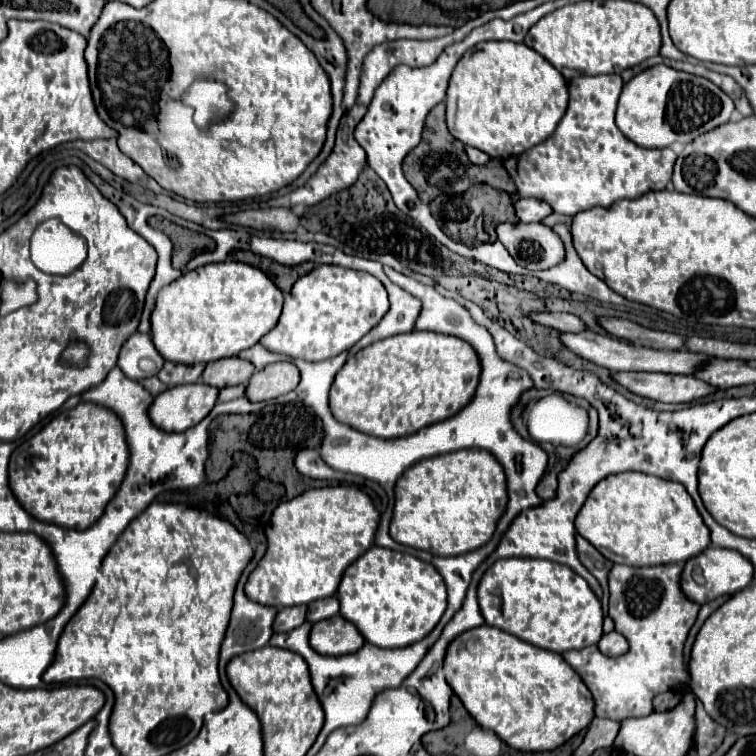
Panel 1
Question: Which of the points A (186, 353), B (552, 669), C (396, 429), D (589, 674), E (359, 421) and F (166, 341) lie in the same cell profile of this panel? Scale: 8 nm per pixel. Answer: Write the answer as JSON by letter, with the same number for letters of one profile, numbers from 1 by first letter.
{"A":1,"B":2,"C":3,"D":4,"E":3,"F":1}

